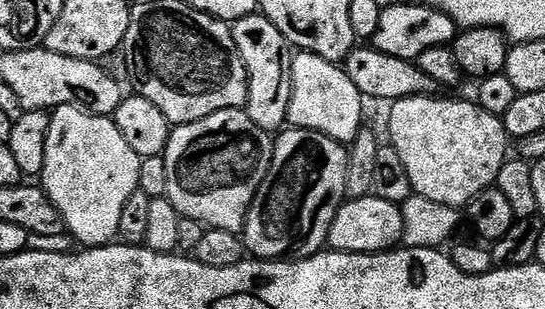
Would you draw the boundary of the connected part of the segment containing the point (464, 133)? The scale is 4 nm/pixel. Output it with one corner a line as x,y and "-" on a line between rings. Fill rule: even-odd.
412,95
396,100
389,111
388,142
395,149
395,153
399,153
403,169
407,169
407,177
413,186
414,195
427,197
427,201
439,201
439,205
461,209
483,189
496,184
499,169
507,158
507,134
502,120
484,111
476,102
464,103
461,99
445,98
435,95

